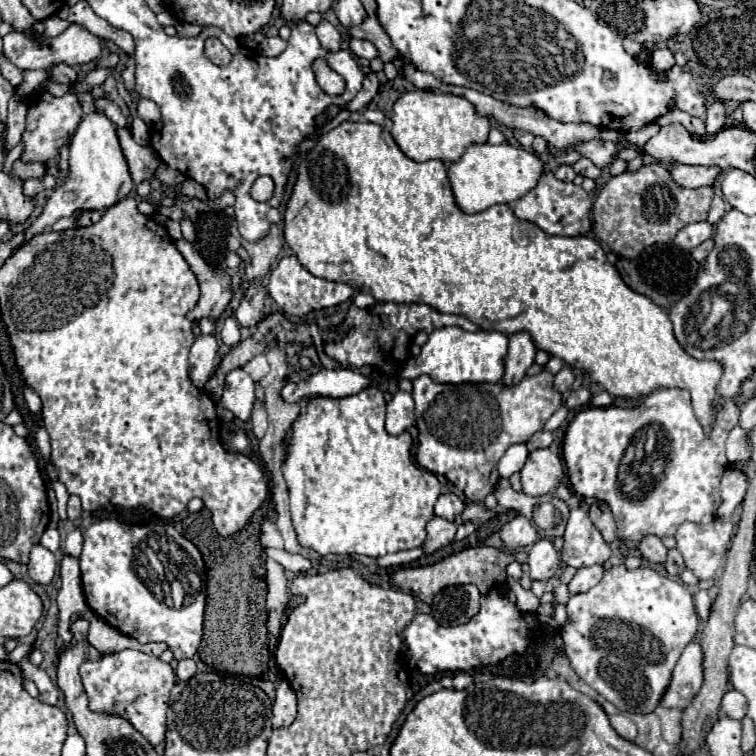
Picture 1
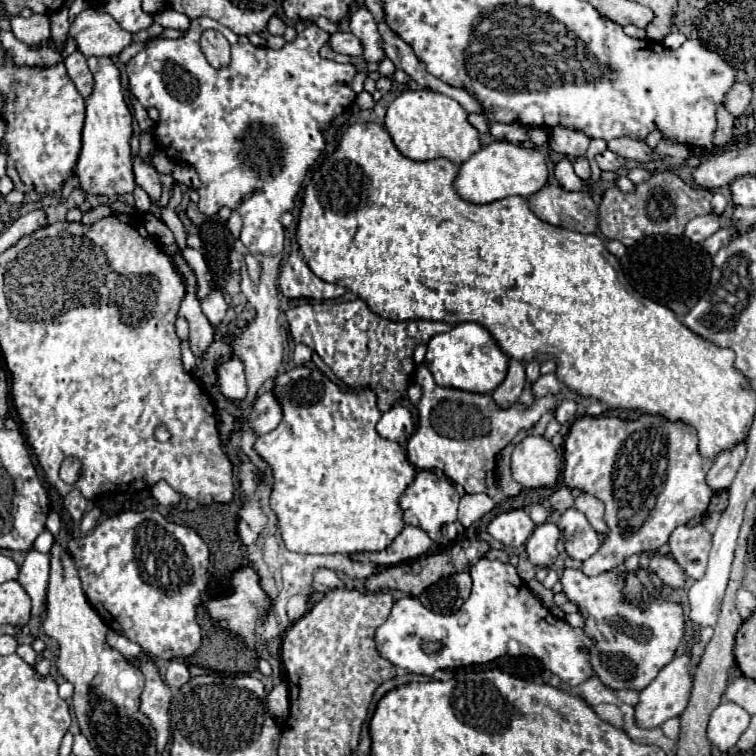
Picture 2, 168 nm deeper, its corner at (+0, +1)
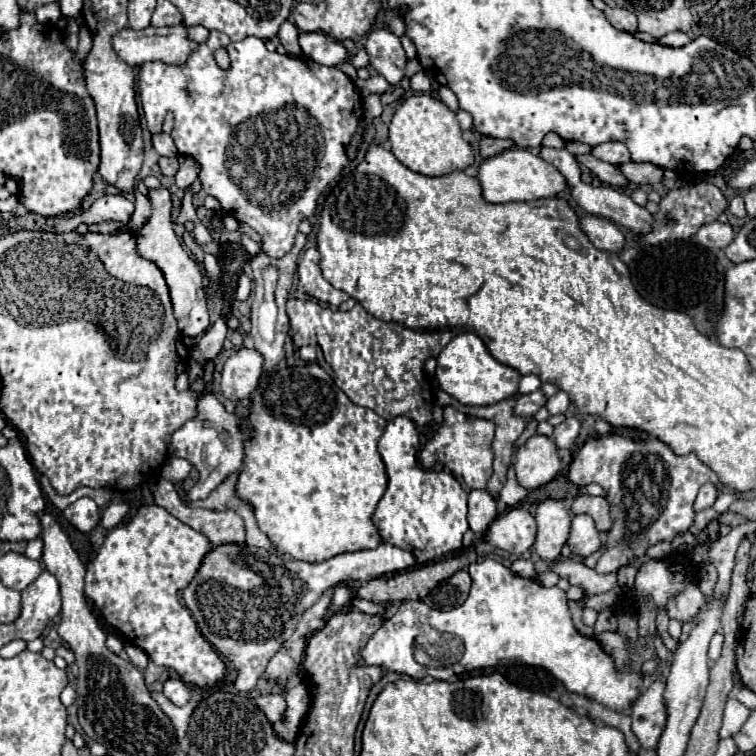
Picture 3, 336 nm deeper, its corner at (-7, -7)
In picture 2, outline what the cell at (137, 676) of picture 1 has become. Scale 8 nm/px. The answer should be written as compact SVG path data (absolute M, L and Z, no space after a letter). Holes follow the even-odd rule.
M133 661L145 675L145 689L141 695L141 711L151 719L155 731L157 731L157 751L161 753L169 741L169 719L167 719L167 709L171 703L171 691L163 683L159 669L155 667L153 661L139 663Z

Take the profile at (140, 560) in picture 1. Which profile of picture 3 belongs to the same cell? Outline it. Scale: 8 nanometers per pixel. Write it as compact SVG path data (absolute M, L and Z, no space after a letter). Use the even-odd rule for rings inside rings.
M140 507L134 519L130 519L126 525L122 523L114 527L108 533L96 557L88 563L84 589L88 601L102 615L106 625L118 629L130 645L136 645L146 651L152 663L176 669L176 673L186 683L198 687L212 687L226 675L224 663L220 661L212 645L202 637L194 617L182 603L182 591L190 585L190 581L198 573L198 567L202 565L202 559L212 551L212 547L214 545L202 533L172 517L164 507Z

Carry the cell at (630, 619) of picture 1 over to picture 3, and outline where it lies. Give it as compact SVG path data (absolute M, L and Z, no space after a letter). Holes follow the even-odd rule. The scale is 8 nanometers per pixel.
M566 559L566 561L554 561L550 563L552 571L556 571L562 579L568 579L570 585L576 585L584 591L584 595L600 595L616 587L616 575L600 575L594 569L588 569L584 563Z

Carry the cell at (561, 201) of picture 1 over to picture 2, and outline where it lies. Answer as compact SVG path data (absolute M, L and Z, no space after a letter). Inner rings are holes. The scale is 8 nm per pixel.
M547 185L529 197L529 205L537 217L551 225L579 233L597 231L599 211L587 193L571 193L559 185Z

